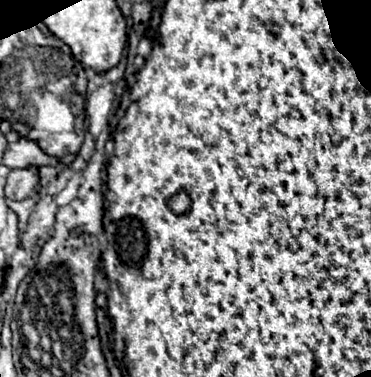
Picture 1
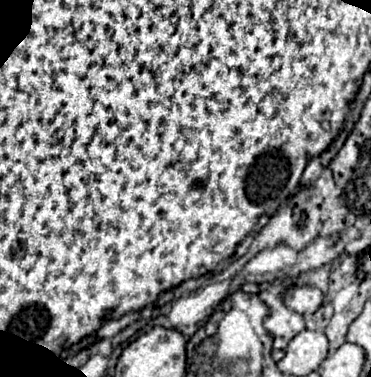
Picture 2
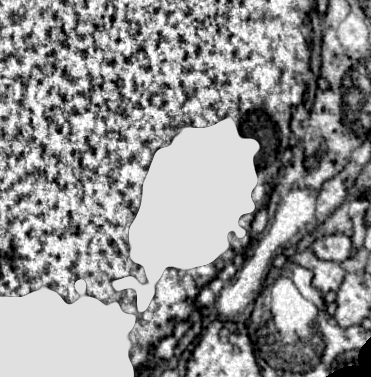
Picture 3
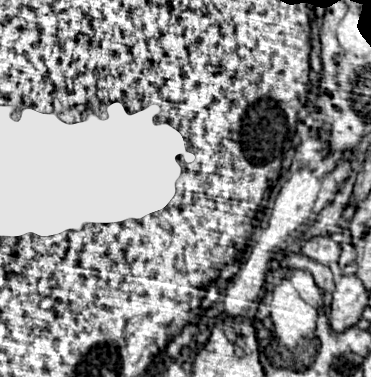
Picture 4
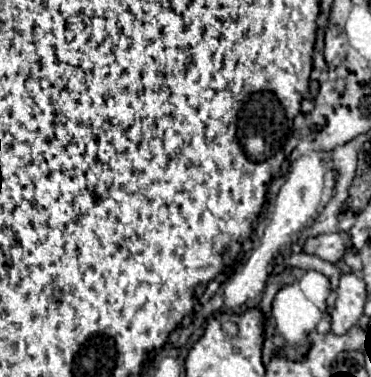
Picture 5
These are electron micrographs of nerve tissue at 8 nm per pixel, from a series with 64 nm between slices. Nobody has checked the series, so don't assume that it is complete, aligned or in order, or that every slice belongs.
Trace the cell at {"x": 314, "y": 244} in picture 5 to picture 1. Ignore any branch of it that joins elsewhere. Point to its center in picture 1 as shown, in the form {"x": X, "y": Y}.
{"x": 21, "y": 183}

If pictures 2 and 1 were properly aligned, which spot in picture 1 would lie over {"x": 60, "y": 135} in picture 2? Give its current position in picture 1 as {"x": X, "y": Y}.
{"x": 316, "y": 147}

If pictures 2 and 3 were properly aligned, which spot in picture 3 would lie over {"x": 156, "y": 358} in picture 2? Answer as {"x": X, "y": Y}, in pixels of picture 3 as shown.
{"x": 221, "y": 357}

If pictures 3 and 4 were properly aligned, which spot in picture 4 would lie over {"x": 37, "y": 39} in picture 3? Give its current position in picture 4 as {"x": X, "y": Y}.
{"x": 43, "y": 35}

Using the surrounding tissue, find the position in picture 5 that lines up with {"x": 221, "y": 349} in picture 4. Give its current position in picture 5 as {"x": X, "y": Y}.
{"x": 217, "y": 345}

